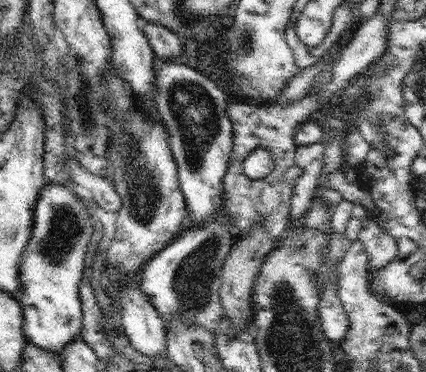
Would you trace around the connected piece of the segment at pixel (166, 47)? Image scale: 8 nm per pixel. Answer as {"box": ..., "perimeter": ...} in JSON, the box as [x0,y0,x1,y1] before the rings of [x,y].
{"box":[144,23,181,67],"perimeter":[[[148,23],[144,30],[148,44],[155,53],[156,67],[161,67],[168,61],[179,62],[177,60],[177,56],[181,54],[181,40],[179,40],[181,37],[179,34],[171,32],[163,23]]]}

